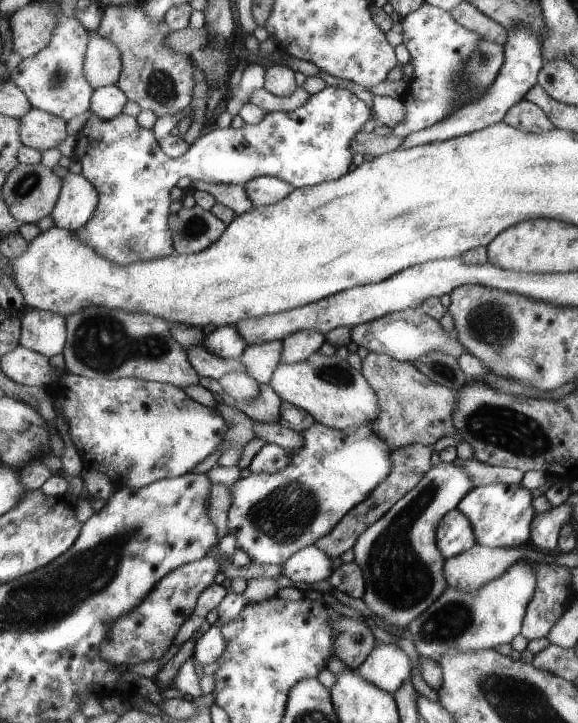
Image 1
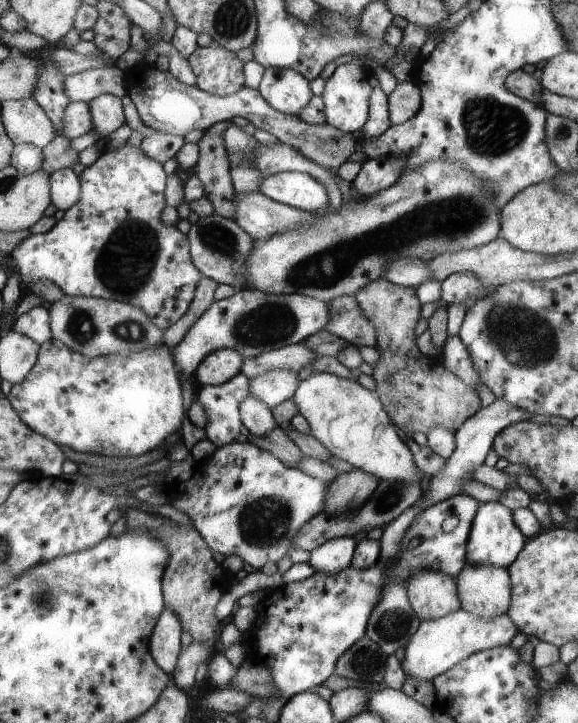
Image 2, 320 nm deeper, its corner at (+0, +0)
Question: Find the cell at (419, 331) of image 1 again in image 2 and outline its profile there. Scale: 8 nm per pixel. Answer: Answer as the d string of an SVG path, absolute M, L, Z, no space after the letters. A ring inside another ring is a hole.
M353 295L340 296L329 304L332 320L323 329L348 340L356 347L378 346L378 330L374 322L364 314L360 302Z

